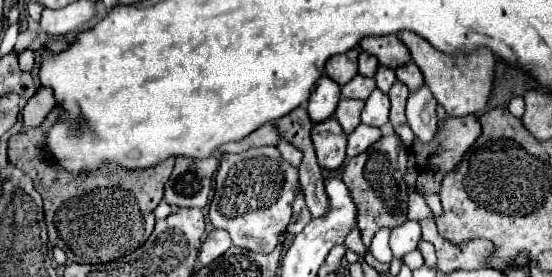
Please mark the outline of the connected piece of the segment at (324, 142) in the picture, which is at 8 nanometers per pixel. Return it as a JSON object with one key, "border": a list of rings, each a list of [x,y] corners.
{"border":[[[329,117],[327,121],[317,123],[313,127],[311,139],[313,139],[315,153],[317,153],[317,161],[323,169],[335,171],[343,165],[347,135],[343,133],[343,129],[335,121],[335,117]]]}

